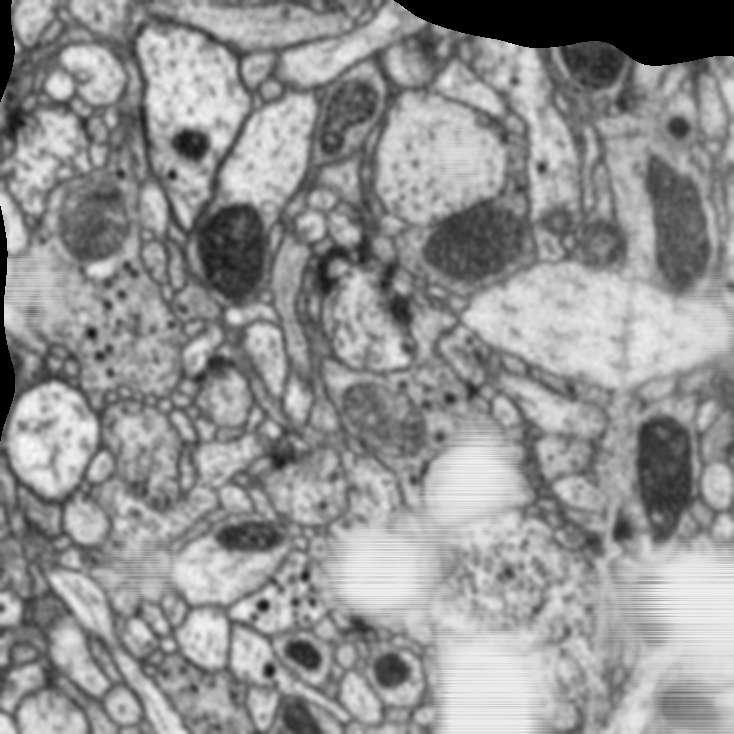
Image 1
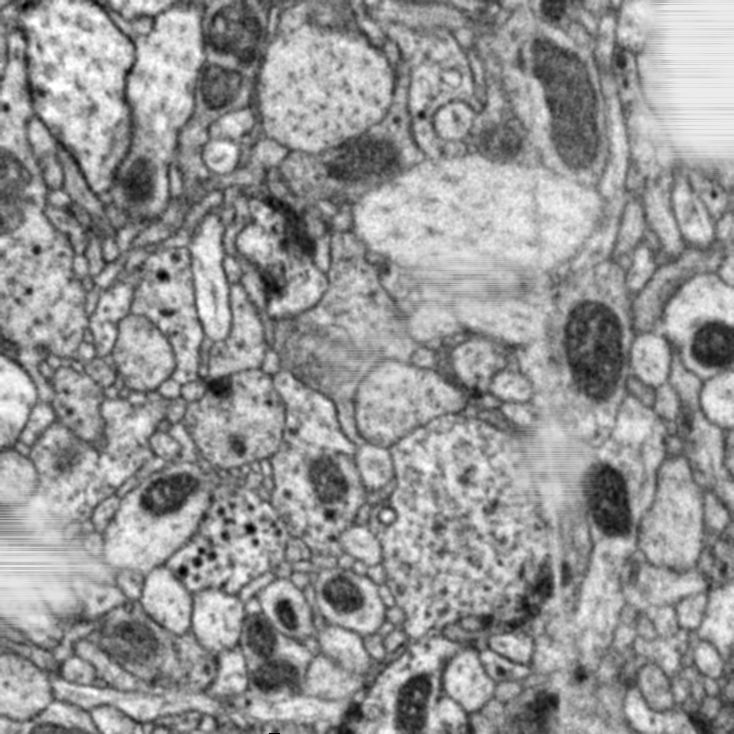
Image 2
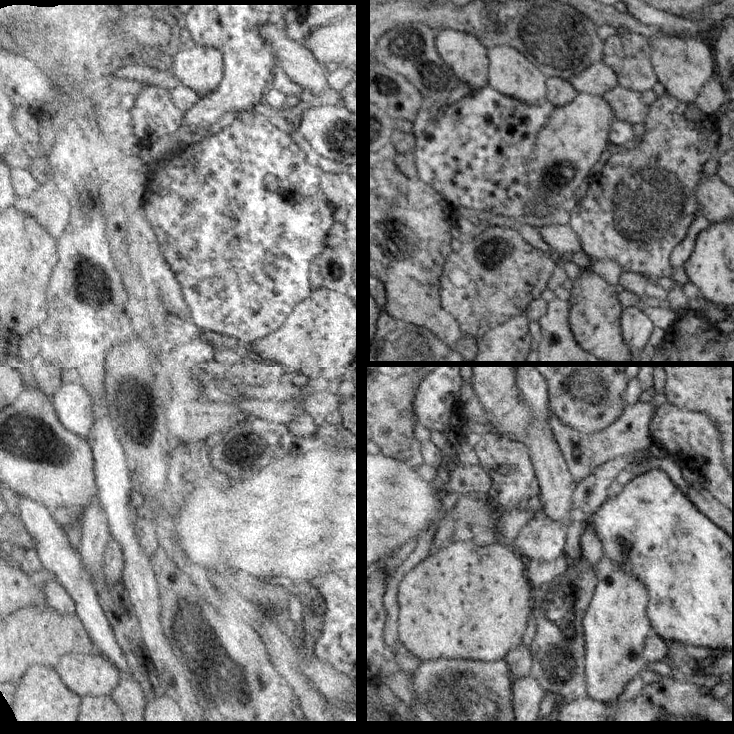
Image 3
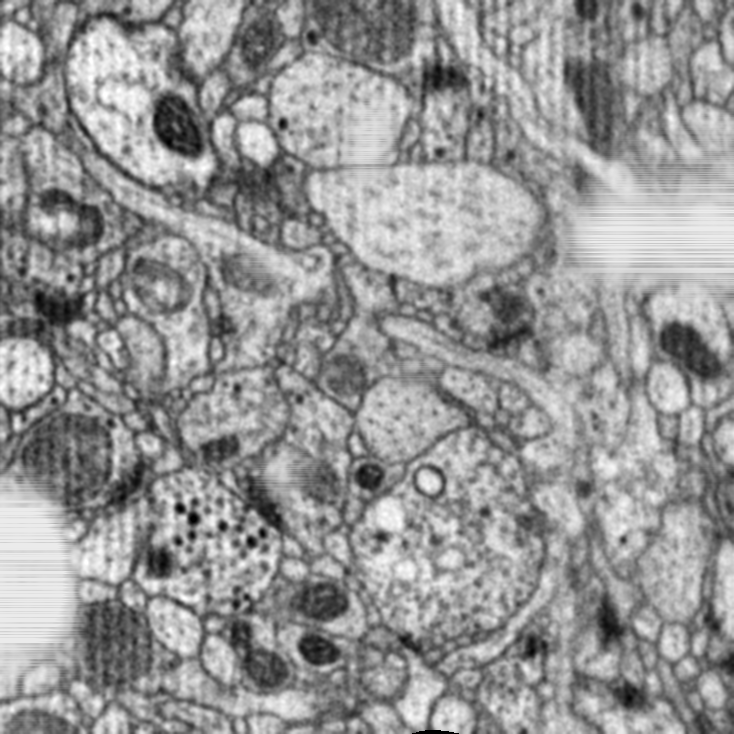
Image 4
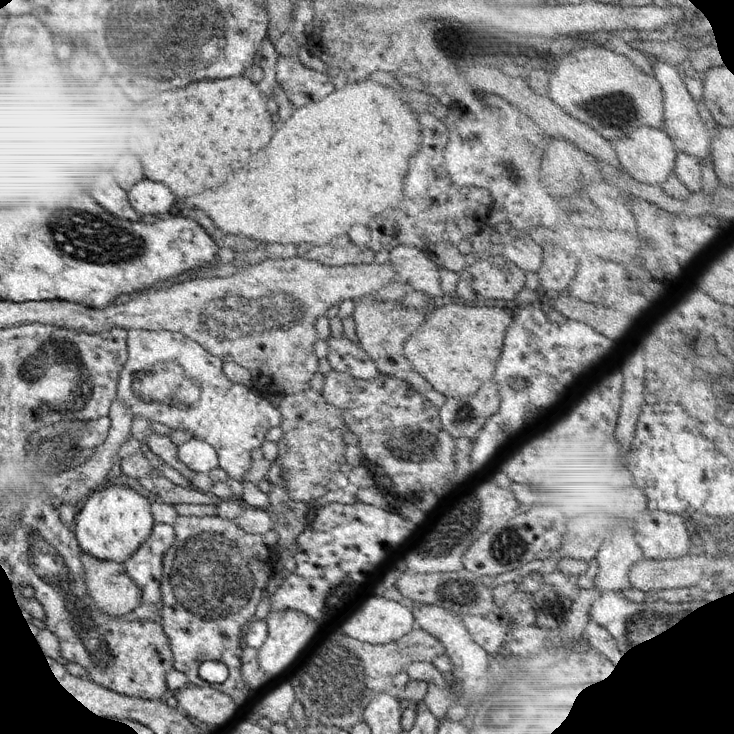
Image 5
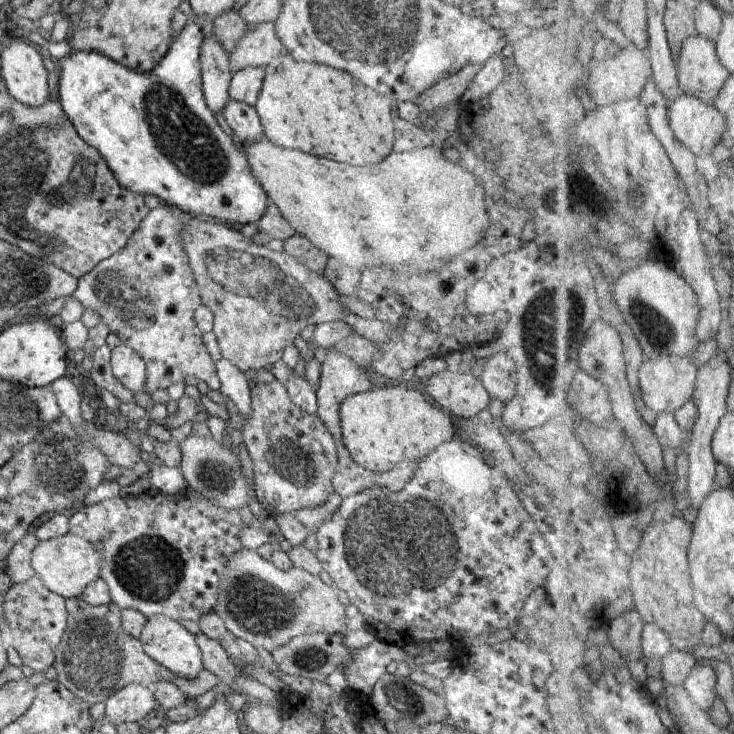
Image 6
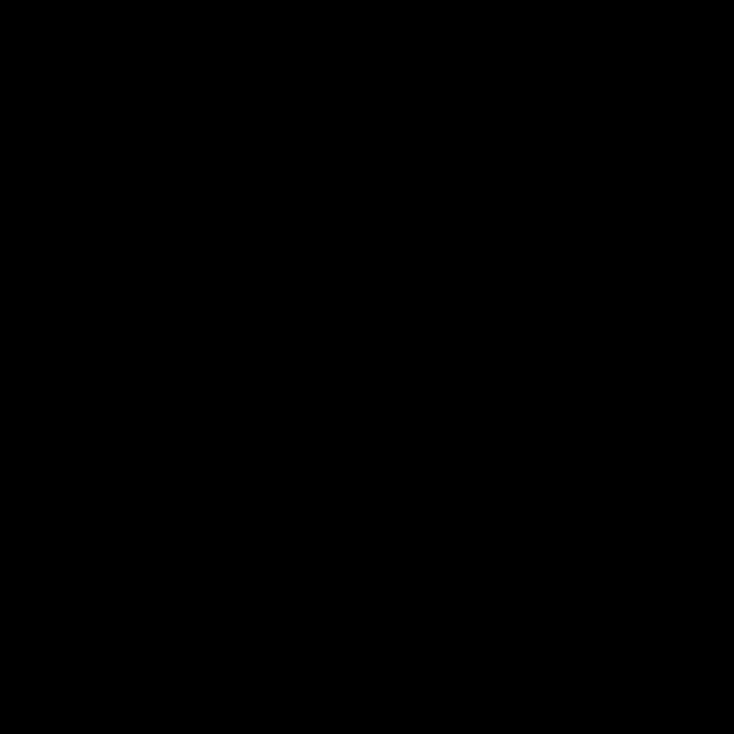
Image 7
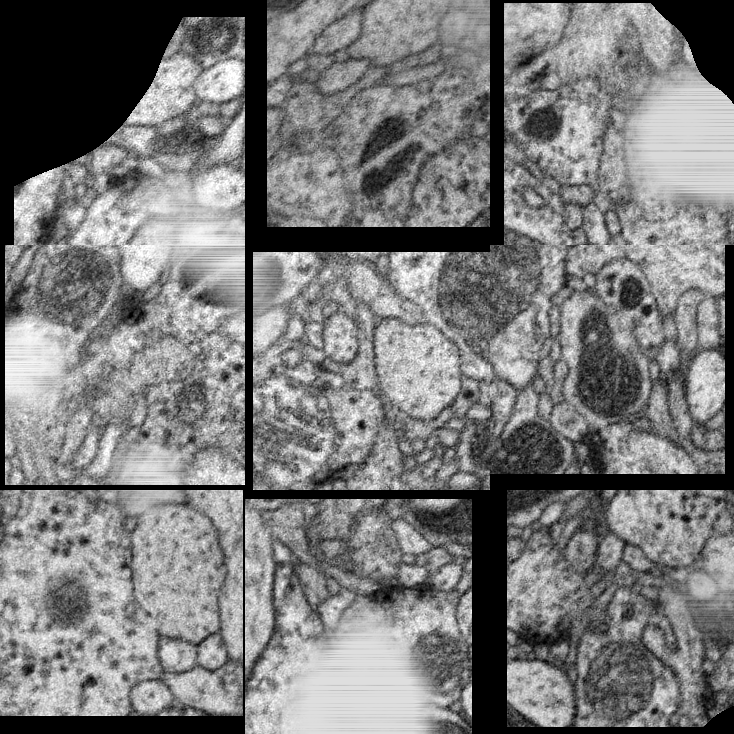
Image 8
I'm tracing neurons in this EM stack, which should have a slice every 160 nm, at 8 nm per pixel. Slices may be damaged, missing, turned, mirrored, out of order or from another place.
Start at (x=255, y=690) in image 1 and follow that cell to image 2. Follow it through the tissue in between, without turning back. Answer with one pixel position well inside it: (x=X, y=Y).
(x=232, y=679)

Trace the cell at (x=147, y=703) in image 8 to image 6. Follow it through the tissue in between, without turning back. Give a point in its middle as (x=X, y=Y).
(x=264, y=6)

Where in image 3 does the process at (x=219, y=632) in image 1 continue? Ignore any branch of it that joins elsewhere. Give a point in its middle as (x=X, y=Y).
(x=514, y=75)

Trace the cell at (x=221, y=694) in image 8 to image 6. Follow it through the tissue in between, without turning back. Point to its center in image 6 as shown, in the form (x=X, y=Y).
(x=260, y=45)

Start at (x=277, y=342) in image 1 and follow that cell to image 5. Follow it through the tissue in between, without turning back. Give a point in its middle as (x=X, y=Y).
(x=231, y=418)

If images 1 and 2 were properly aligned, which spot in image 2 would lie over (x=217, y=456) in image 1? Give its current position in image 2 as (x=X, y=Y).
(x=150, y=407)

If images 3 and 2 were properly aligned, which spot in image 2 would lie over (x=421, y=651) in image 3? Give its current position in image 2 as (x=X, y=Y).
(x=364, y=60)

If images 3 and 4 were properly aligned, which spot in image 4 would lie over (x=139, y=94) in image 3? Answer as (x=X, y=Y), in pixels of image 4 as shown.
(x=525, y=695)

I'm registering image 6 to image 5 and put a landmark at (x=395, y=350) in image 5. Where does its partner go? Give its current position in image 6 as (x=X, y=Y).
(x=348, y=389)

